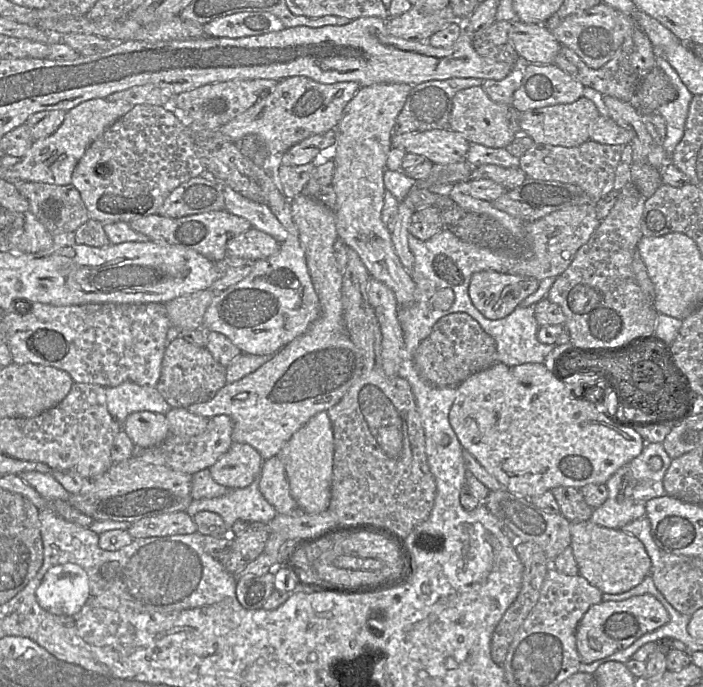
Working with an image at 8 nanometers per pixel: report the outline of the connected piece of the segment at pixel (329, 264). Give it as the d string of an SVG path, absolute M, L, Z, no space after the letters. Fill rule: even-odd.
M305 193L290 200L290 205L309 274L320 300L319 318L303 335L281 348L256 371L236 382L227 383L211 400L186 408L189 412L208 419L217 415L228 415L233 421L232 441L249 444L259 452L263 460L278 455L290 438L313 416L336 405L361 375L364 366L361 352L352 342L344 322L343 272L337 266L333 250L338 236L334 211Z

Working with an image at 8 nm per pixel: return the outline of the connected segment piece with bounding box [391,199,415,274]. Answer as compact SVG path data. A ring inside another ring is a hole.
M405 199L401 200L396 222L391 229L391 239L395 252L409 274L412 273L415 263L414 255L408 246L407 240L409 235L408 227L414 211L412 204L408 204Z

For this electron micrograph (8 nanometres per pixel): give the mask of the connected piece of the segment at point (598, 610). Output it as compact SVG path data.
M650 594L632 596L622 601L602 601L592 605L576 629L576 647L580 662L591 663L625 649L642 635L666 624L670 619L663 604Z

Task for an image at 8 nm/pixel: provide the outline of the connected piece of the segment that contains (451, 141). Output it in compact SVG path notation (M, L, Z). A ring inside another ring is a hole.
M435 129L393 135L392 146L421 155L433 164L451 164L466 159L470 142L454 130Z

